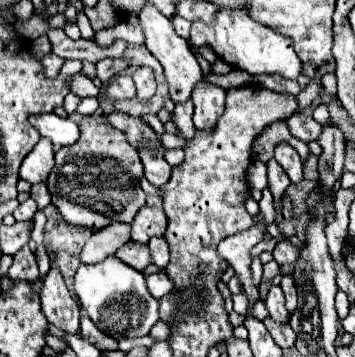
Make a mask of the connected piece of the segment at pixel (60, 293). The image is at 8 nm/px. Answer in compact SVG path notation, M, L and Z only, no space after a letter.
M50 268L42 286L42 312L46 320L66 334L78 334L80 330L80 304L72 298L58 268Z

